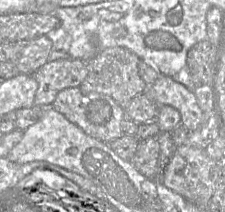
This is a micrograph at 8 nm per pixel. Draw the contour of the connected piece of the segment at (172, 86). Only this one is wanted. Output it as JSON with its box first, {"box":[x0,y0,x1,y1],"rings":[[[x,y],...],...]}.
{"box":[145,74,204,130],"rings":[[[160,74],[152,85],[148,85],[145,94],[157,105],[168,105],[177,109],[181,123],[189,130],[196,130],[201,124],[204,112],[200,108],[193,91],[172,78]]]}

